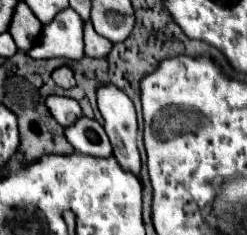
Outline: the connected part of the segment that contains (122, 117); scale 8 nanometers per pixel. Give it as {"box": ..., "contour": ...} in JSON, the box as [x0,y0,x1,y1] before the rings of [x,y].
{"box":[96,83,140,173],"contour":[[[100,83],[96,87],[96,103],[104,117],[104,129],[112,143],[112,155],[124,169],[140,173],[140,153],[136,145],[138,123],[132,101],[116,85]]]}

